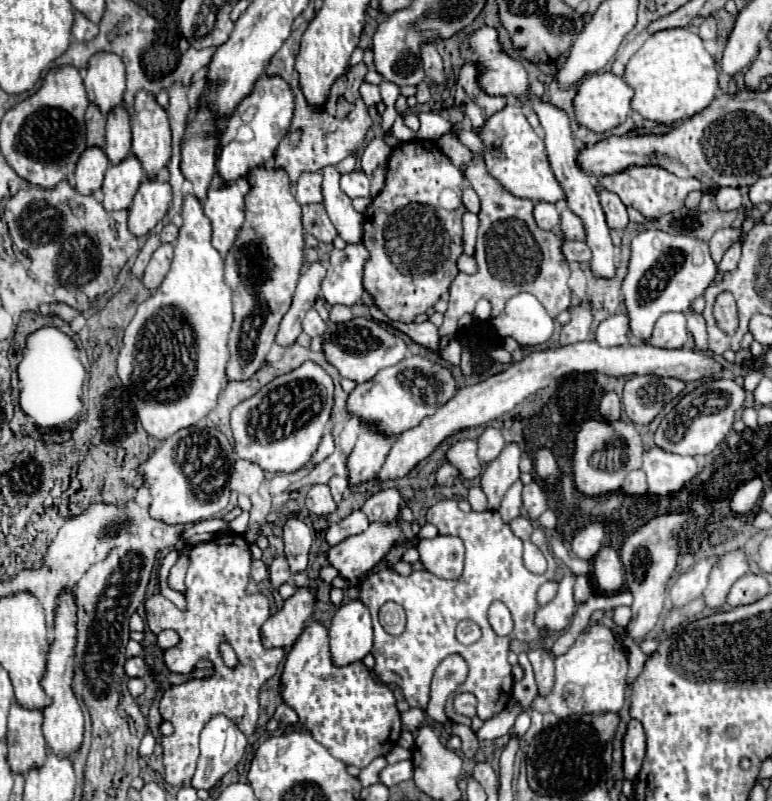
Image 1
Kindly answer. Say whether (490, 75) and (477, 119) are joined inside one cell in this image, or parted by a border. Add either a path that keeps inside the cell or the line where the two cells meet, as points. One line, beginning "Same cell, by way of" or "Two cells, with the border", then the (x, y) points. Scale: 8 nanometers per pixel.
Two cells, with the border (471, 58), (478, 62), (478, 65), (481, 67), (479, 82), (482, 89), (487, 94), (503, 95), (509, 99)

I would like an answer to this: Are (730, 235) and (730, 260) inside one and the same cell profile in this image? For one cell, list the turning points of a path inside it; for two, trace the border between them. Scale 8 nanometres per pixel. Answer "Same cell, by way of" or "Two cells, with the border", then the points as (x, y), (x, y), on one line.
Two cells, with the border (717, 264), (720, 264), (720, 261), (722, 260), (724, 253), (734, 243), (737, 243), (738, 241), (741, 241), (743, 239)

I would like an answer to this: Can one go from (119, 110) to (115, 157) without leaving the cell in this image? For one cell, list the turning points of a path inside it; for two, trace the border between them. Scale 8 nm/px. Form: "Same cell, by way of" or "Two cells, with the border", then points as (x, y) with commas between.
Same cell, by way of (117, 153)

